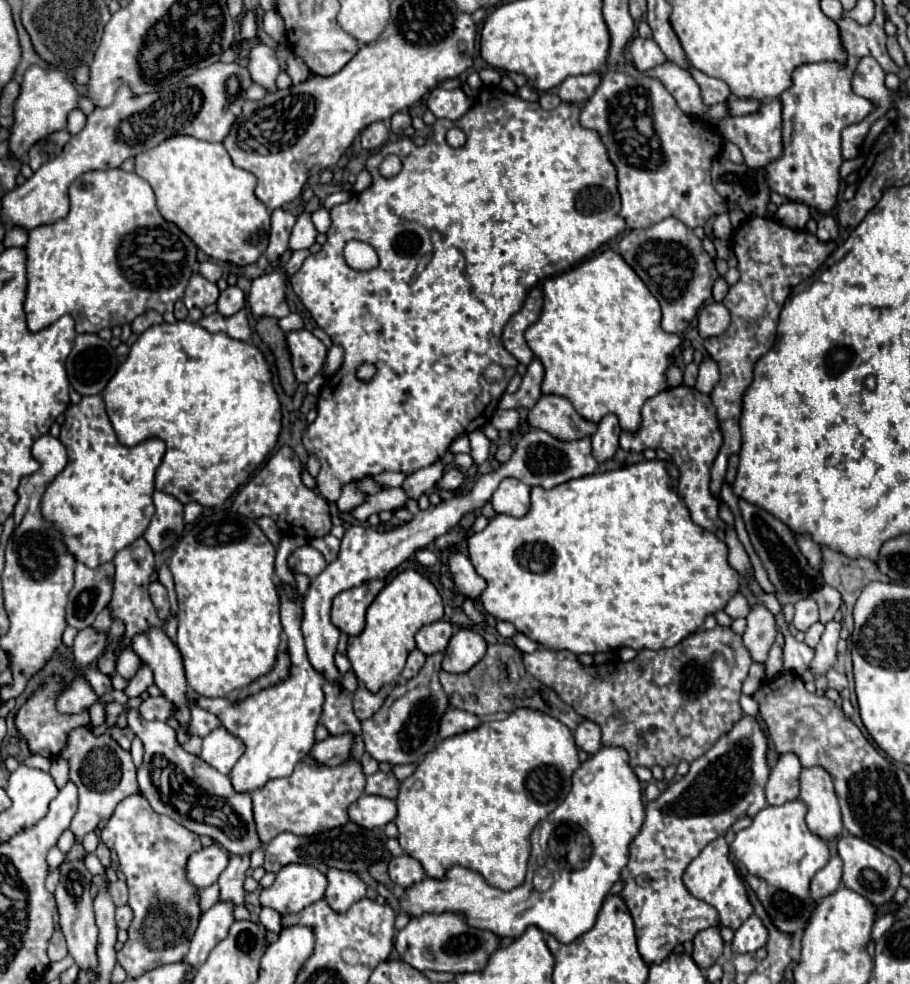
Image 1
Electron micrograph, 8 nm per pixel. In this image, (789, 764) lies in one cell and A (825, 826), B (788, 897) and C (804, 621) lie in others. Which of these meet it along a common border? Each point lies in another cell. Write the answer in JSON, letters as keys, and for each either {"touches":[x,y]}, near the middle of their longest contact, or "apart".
{"A":{"touches":[799,782]},"B":{"touches":[782,803]},"C":"apart"}

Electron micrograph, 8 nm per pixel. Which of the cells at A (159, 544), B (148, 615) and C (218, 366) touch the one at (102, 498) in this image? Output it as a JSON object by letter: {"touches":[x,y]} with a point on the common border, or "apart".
{"A":{"touches":[153,515]},"B":{"touches":[124,547]},"C":{"touches":[137,443]}}

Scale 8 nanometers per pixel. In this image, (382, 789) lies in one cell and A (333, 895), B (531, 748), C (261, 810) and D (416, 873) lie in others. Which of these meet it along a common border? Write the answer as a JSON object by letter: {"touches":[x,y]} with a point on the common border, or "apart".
{"A":"apart","B":{"touches":[397,791]},"C":{"touches":[364,784]},"D":"apart"}

